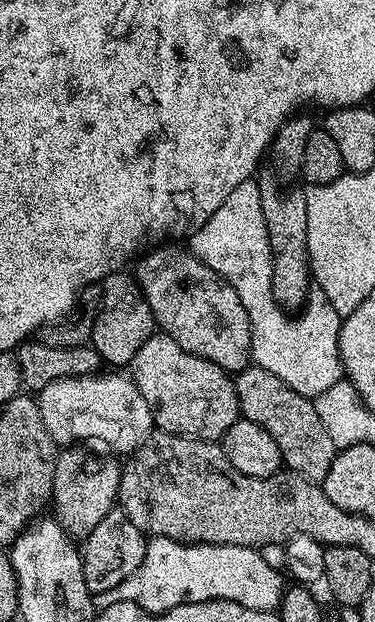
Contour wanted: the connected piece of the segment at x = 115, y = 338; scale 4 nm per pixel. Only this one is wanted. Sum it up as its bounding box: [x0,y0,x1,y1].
[90,272,156,368]

